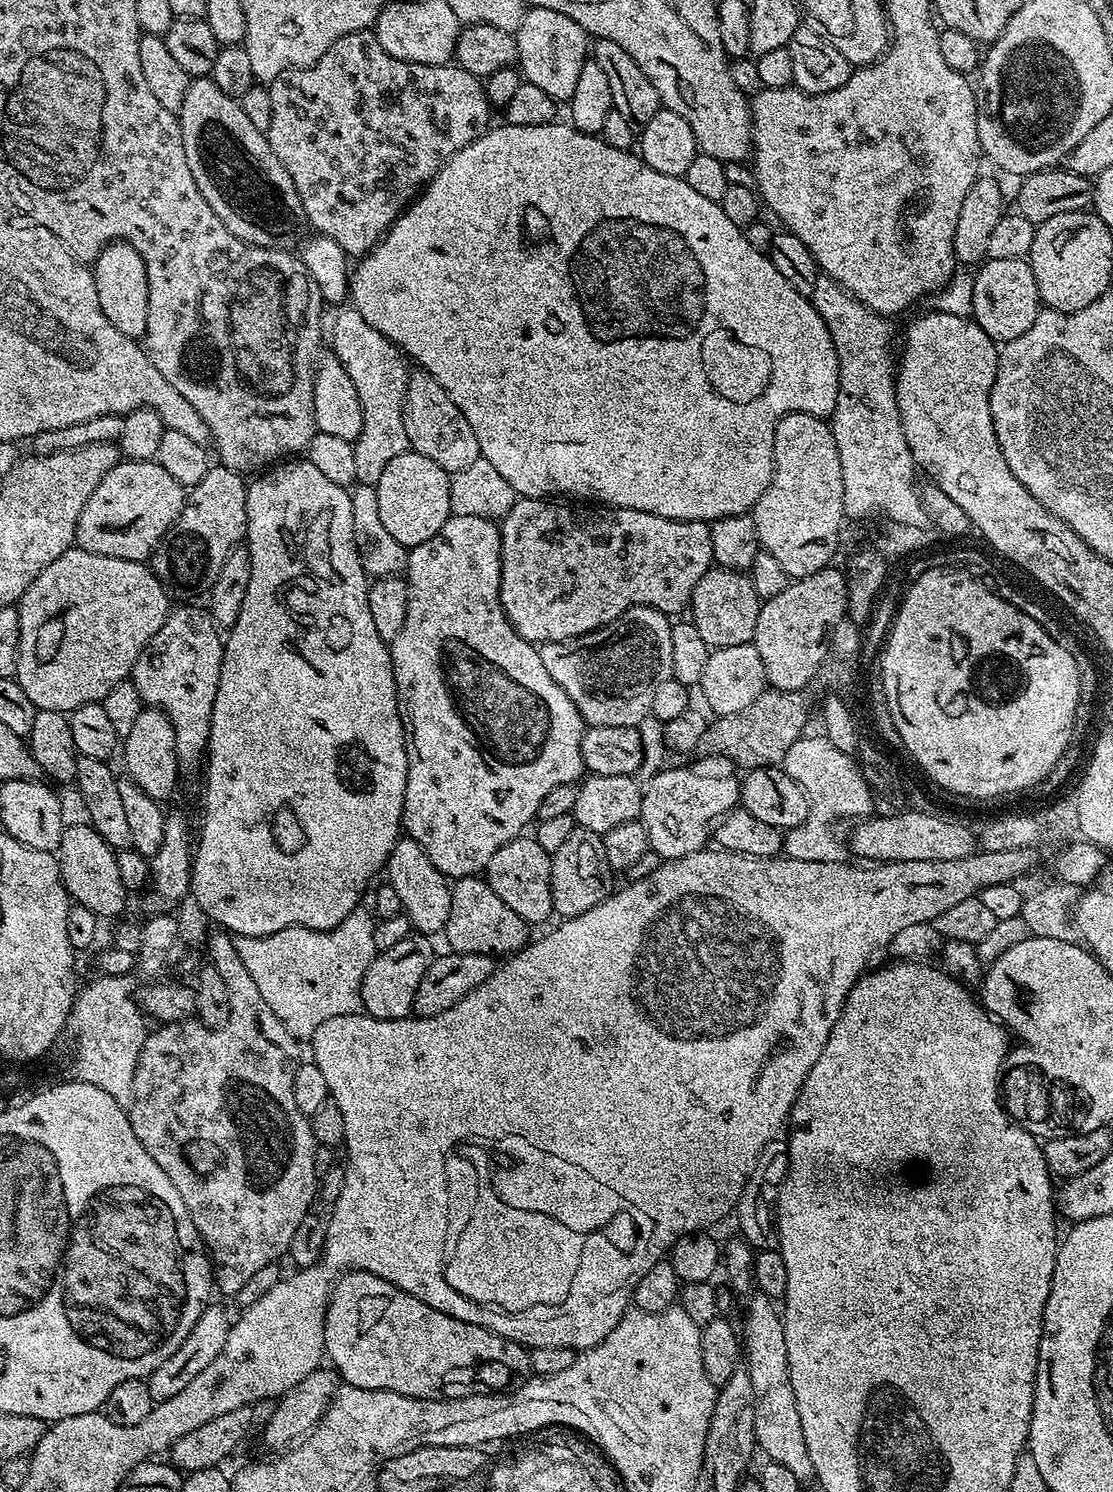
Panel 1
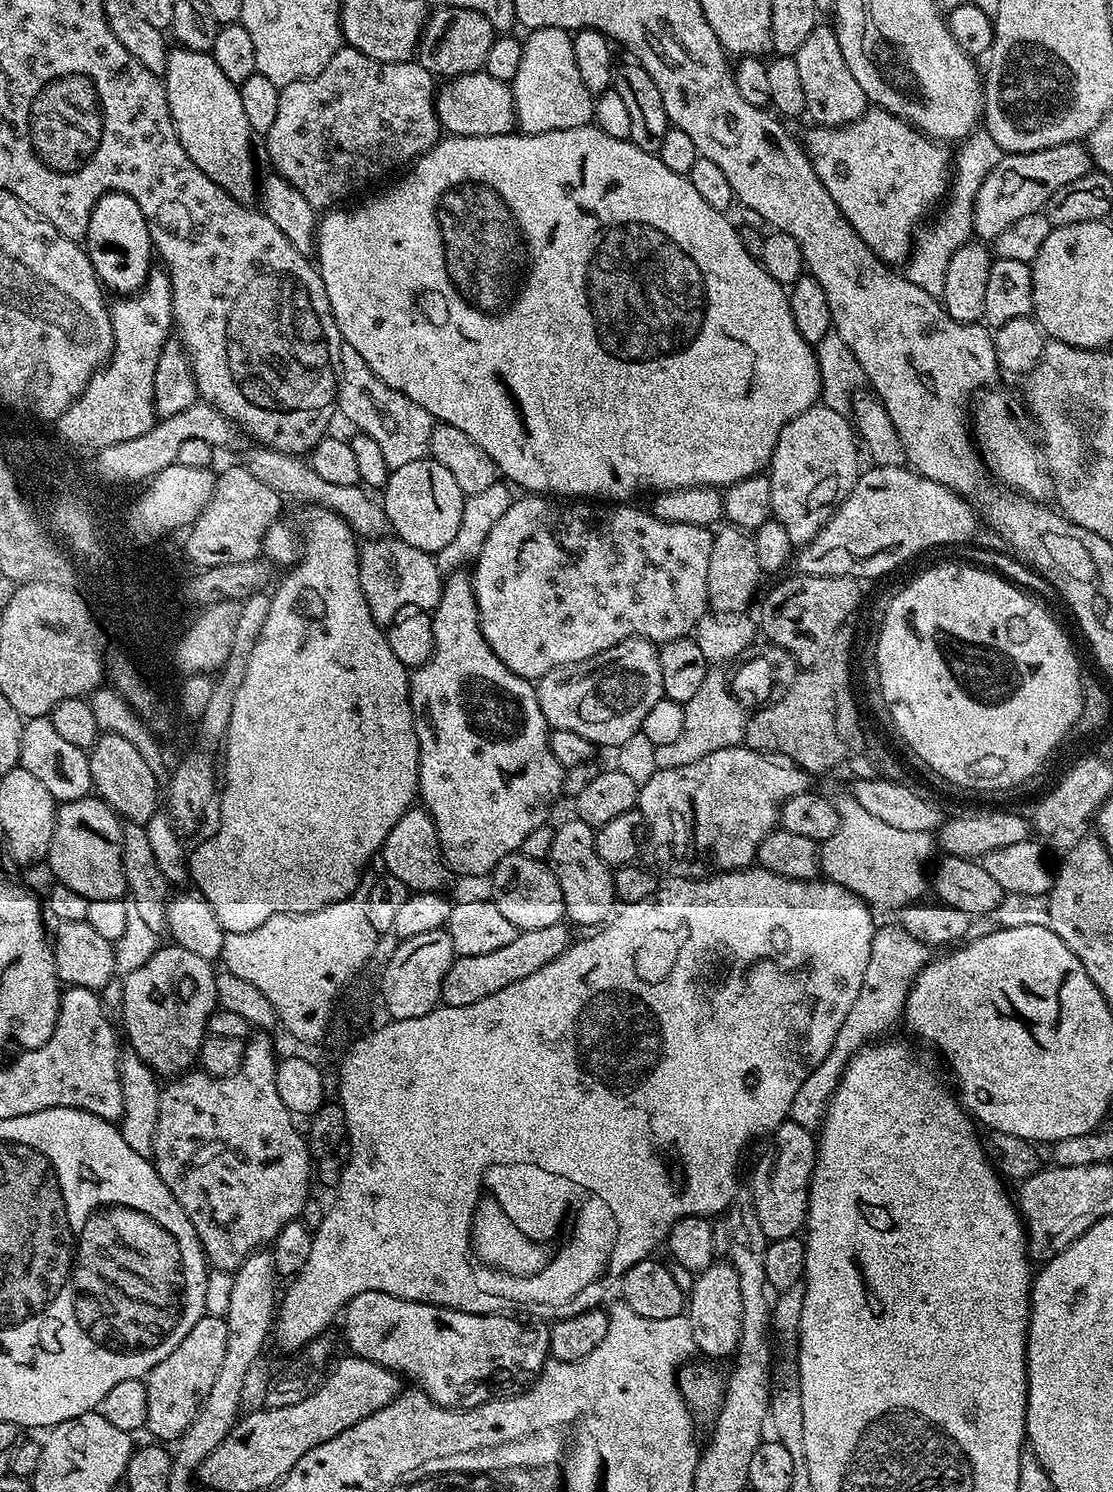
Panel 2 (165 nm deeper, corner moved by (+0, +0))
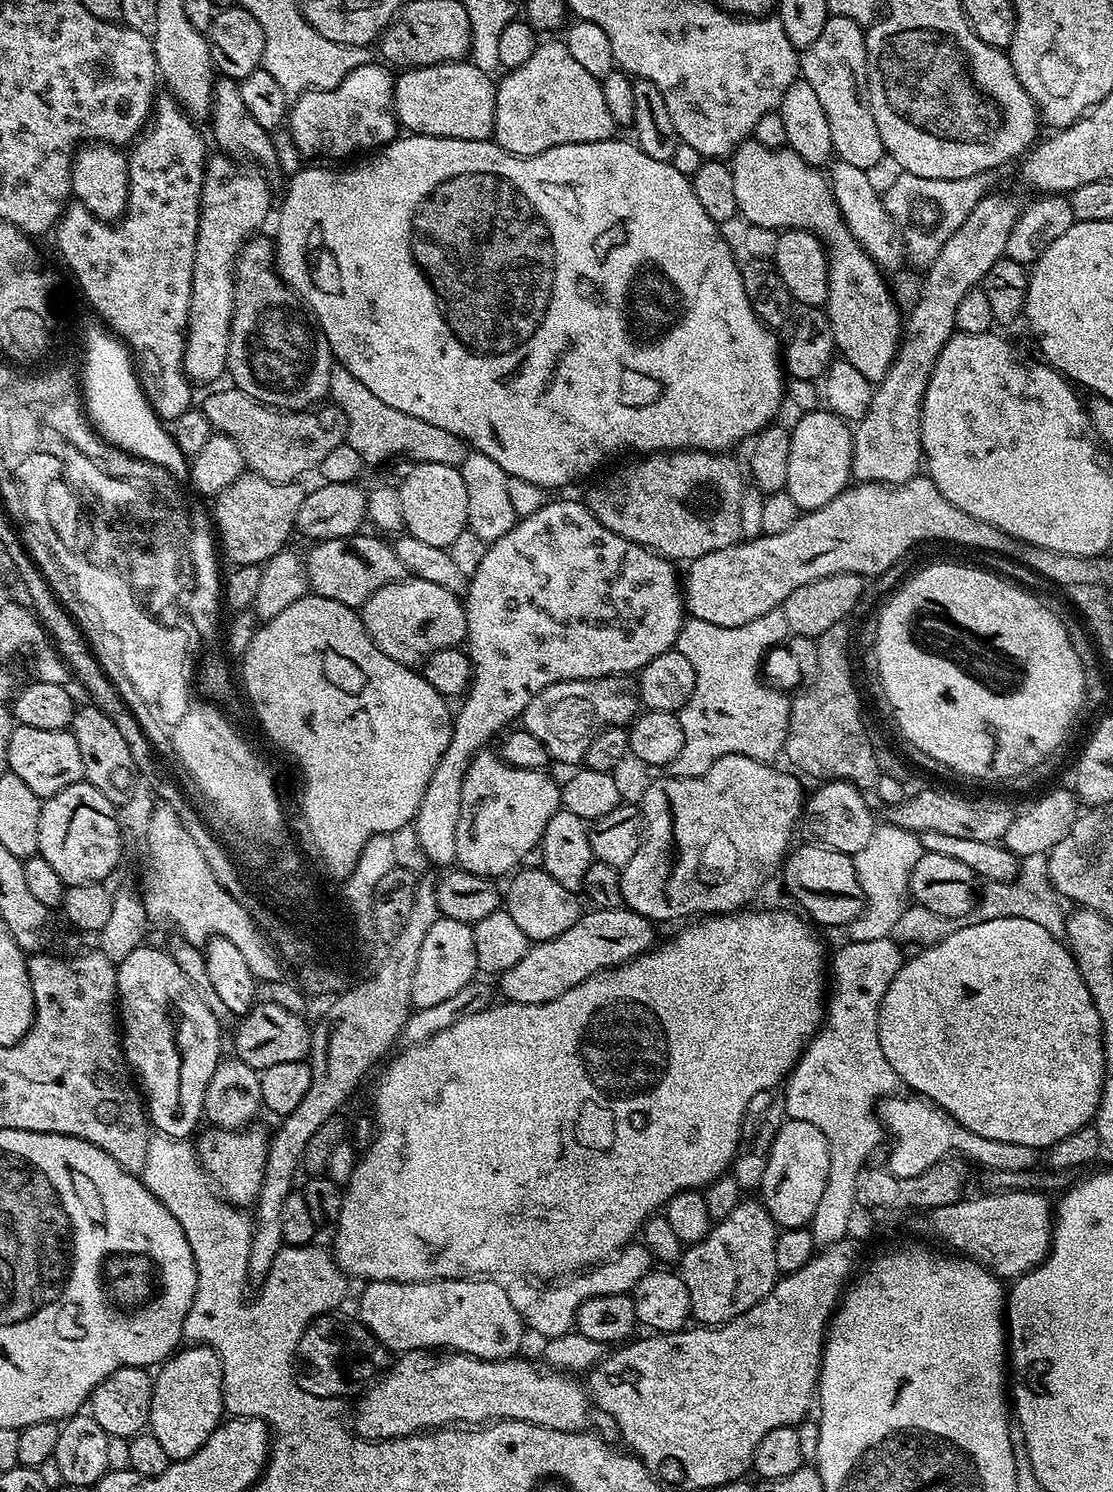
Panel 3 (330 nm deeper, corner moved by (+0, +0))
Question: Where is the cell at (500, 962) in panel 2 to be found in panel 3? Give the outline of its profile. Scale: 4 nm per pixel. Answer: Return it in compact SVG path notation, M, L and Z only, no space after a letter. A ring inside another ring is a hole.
M626 907L596 908L585 911L558 938L533 943L522 962L499 973L500 992L505 1001L514 1004L545 1004L558 994L566 994L595 972L606 972L642 955L657 943L653 921Z

